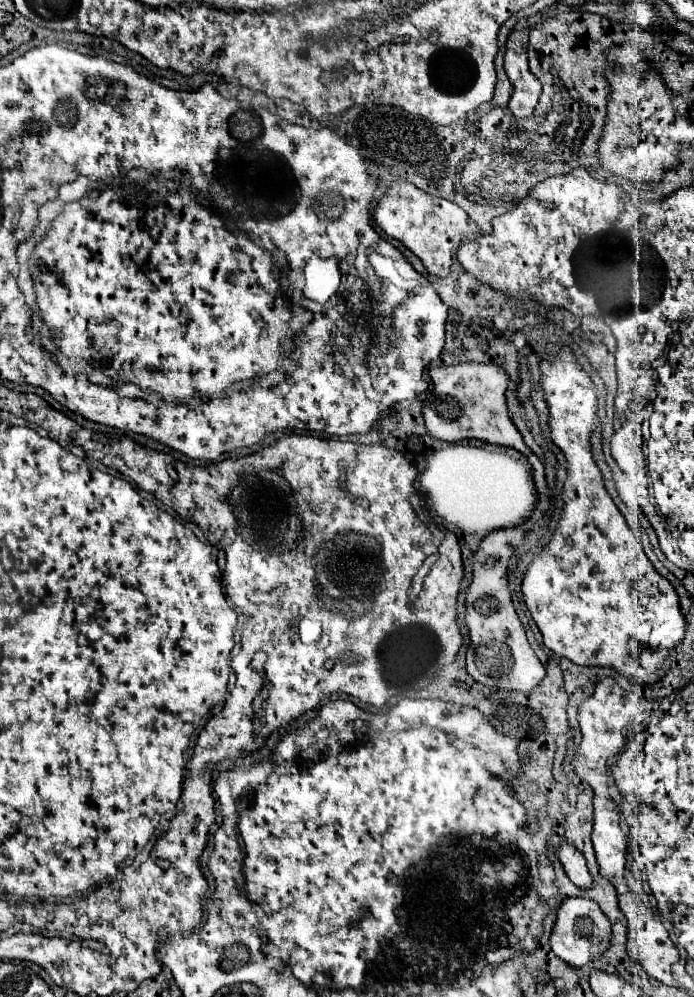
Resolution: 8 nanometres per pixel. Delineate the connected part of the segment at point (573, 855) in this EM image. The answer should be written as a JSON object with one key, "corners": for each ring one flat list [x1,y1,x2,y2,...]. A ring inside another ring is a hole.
{"corners":[[562,842,558,848,556,848,556,856,558,860,562,862,564,866,564,872,568,874,568,878,578,884,580,888,590,888,590,880,592,876,588,874,588,868,586,868,586,858,582,856,580,850,576,850,572,844,568,842]]}

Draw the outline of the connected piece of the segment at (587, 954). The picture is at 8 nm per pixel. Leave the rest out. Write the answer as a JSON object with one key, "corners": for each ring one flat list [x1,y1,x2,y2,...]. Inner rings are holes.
{"corners":[[566,898,560,902,556,912,556,922,552,928,550,944,552,952,568,962,574,968,580,968,588,964,590,960,602,956,606,950,606,944,610,940,610,920,604,916,600,906,590,898]]}

